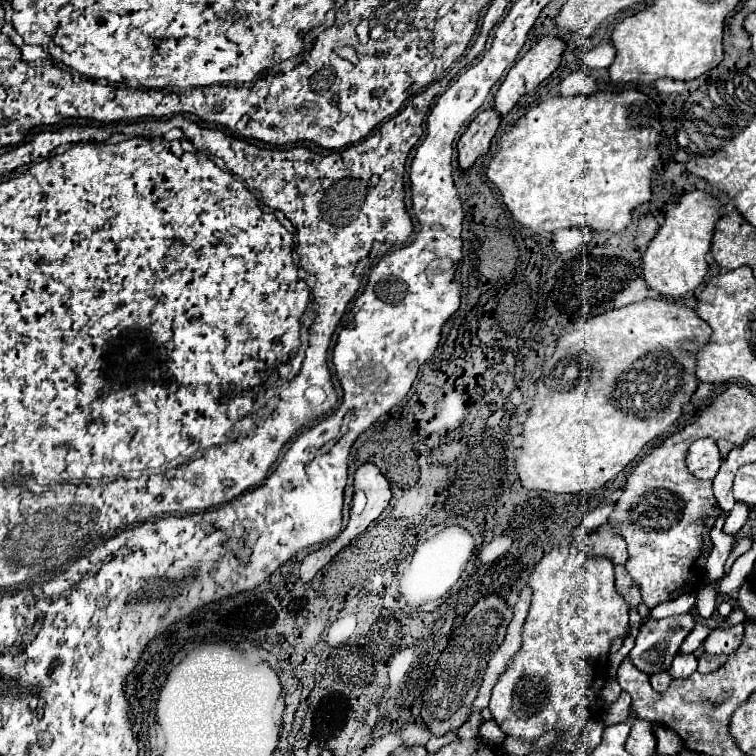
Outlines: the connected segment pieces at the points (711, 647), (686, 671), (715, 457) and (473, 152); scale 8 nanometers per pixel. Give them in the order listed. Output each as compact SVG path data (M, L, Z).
M737 624L727 630L717 630L717 628L711 630L707 640L703 642L705 652L715 654L715 656L735 652L735 648L739 648L739 644L743 640L743 632L745 632L745 624Z
M679 652L675 656L675 660L673 660L671 676L673 678L687 678L695 670L697 670L697 658L695 658L695 654L683 654L683 652Z
M701 438L693 442L687 454L687 468L701 480L713 480L723 464L721 450L713 438Z
M493 110L481 112L471 122L467 132L457 142L457 160L461 170L469 170L477 158L487 154L489 142L495 136L497 126L499 126L499 116Z

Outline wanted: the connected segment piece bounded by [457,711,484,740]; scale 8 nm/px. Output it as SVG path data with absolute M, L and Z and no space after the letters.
M472 712L468 720L457 730L458 739L468 740L475 737L483 722L484 720L482 719L481 712Z

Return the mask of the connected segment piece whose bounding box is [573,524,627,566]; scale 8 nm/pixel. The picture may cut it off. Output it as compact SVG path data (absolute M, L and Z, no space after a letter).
M609 524L601 526L599 530L595 532L589 532L585 534L584 530L576 528L573 533L574 541L579 543L579 546L589 552L589 556L603 556L607 560L611 560L615 566L617 564L623 564L627 562L627 546L625 546L625 540L613 532L613 528Z

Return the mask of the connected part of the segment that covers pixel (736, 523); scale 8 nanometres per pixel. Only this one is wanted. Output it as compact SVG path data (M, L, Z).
M735 504L735 508L729 512L727 520L725 520L725 526L723 526L723 532L725 534L735 534L747 520L747 506L745 504Z

